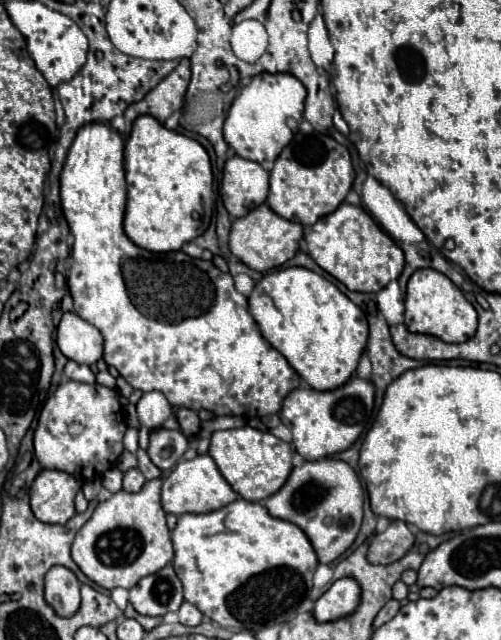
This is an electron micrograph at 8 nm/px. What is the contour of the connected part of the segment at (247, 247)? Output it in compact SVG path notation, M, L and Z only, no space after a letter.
M267 203L251 209L245 217L235 219L231 225L231 235L229 235L229 247L235 257L239 257L247 267L255 271L271 271L287 263L297 251L299 251L299 241L303 239L303 225L295 221L287 221L273 213Z

